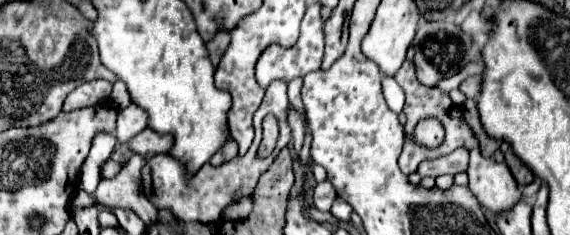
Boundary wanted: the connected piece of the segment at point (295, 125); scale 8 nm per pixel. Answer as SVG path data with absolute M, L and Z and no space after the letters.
M292 107L292 111L288 111L288 125L292 131L294 149L299 152L302 149L302 143L304 143L304 115L298 113L294 107Z

